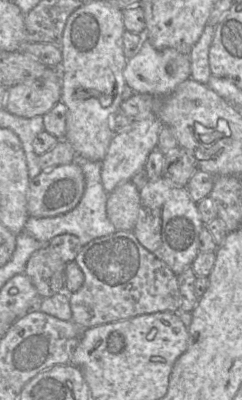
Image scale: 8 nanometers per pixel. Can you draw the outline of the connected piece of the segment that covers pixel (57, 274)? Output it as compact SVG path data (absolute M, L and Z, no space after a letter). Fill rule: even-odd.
M47 244L30 256L24 274L41 298L49 298L63 292L65 267L66 262Z

